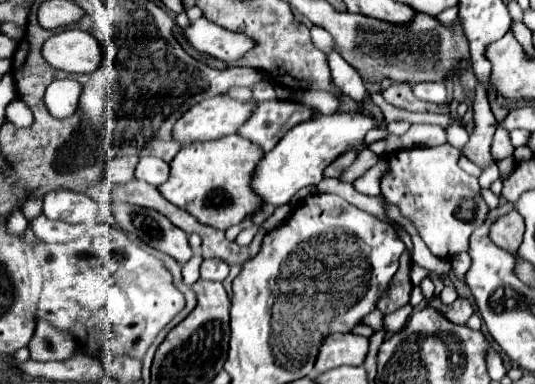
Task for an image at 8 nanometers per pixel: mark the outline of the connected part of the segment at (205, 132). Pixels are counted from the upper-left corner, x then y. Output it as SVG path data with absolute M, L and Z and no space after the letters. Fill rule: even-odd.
M228 95L200 101L176 121L174 139L182 145L188 145L234 135L238 127L250 117L254 105L254 101L242 103L230 99Z

